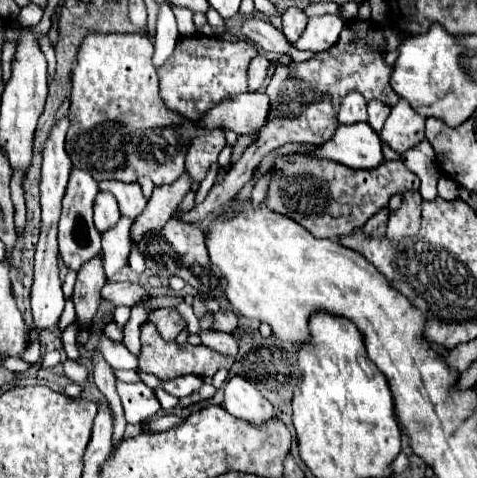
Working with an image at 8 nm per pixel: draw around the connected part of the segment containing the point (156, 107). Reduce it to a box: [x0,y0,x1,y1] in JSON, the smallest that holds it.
[65,34,269,186]

